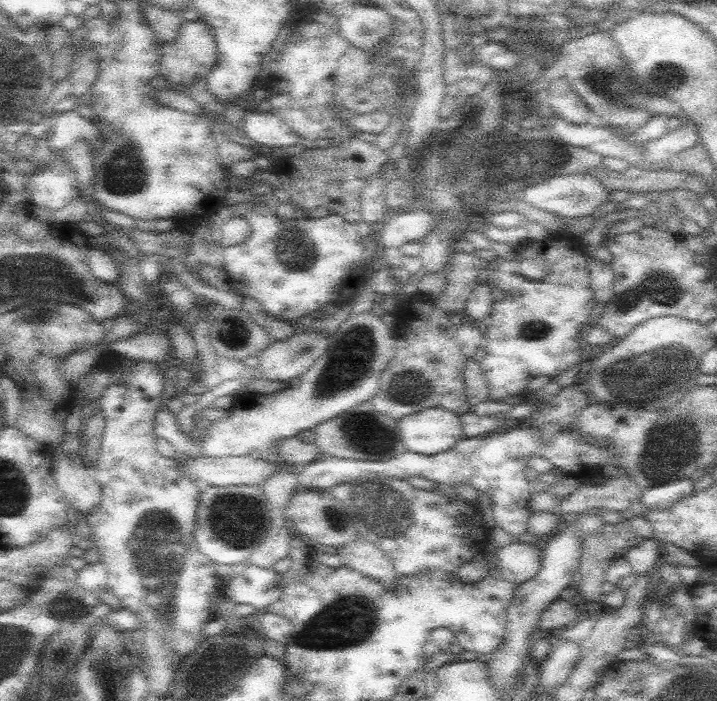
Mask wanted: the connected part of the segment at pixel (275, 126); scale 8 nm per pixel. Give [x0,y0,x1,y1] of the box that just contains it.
[241,108,297,148]

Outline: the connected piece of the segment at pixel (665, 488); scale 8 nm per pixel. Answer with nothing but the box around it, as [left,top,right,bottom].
[639,478,695,510]

